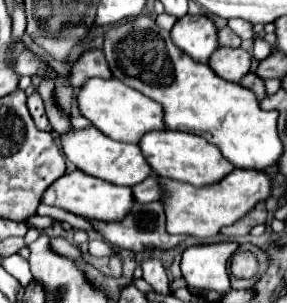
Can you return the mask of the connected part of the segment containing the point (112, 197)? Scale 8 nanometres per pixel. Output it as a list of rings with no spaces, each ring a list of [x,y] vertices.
[[[73,171],[61,175],[55,183],[49,185],[45,191],[43,199],[45,205],[59,207],[63,211],[69,211],[79,217],[89,217],[89,219],[103,219],[103,221],[113,221],[113,219],[123,219],[129,207],[133,207],[133,193],[129,187],[119,187],[109,181],[101,181],[97,177],[91,177],[83,171]]]

